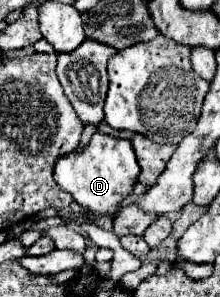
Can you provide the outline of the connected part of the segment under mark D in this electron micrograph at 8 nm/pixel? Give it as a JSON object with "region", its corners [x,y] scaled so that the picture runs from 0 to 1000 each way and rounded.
{"region":[[[427,444],[418,471],[382,498],[282,525],[245,559],[245,606],[264,613],[264,626],[291,646],[318,646],[327,667],[427,727],[518,727],[545,673],[600,646],[627,586],[636,559],[618,545],[600,478],[464,444]]]}

